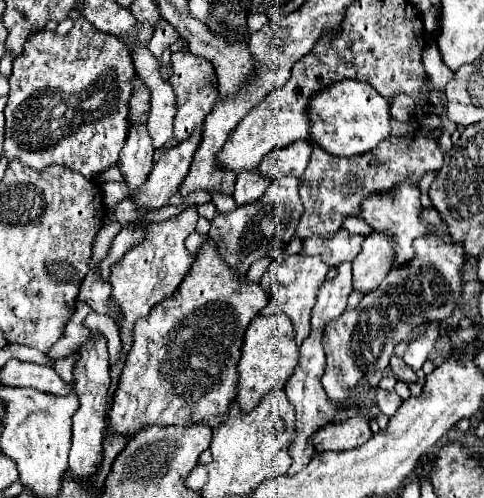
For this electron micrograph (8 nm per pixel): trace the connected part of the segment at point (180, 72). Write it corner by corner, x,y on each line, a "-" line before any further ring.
172,53
172,77
170,77
170,85
176,93
176,117
174,117
174,139
178,139
178,143
186,141
196,129
200,129
204,125
206,115
210,113
214,101
218,99
218,77
216,77
216,69
210,61
206,61
204,57
192,55
192,53

